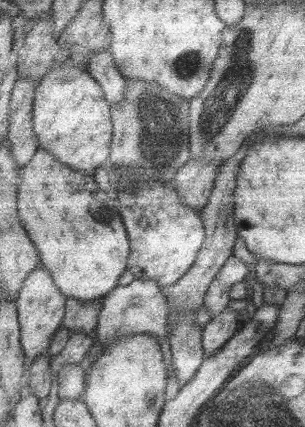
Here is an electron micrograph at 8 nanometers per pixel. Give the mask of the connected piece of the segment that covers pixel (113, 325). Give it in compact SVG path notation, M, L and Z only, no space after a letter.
M133 278L130 283L123 286L115 286L108 294L105 294L99 302L101 309L97 314L95 335L101 346L108 347L109 343L117 338L129 337L137 334L151 334L157 336L163 363L167 370L171 362L171 350L169 348L167 331L167 302L165 291L157 287L157 283L151 279L143 280Z

